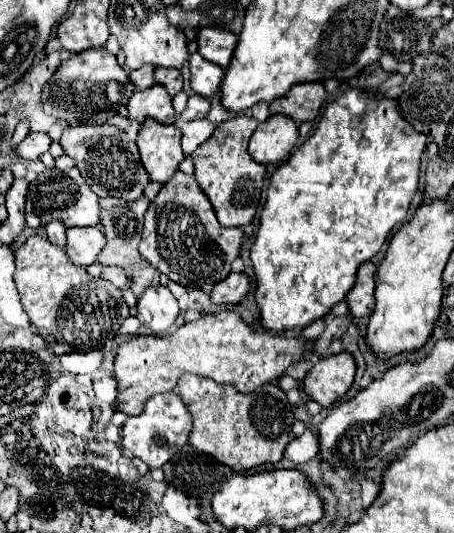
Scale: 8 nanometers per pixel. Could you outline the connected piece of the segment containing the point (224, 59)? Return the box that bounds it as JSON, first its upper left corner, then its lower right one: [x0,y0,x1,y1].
[198,26,238,68]

